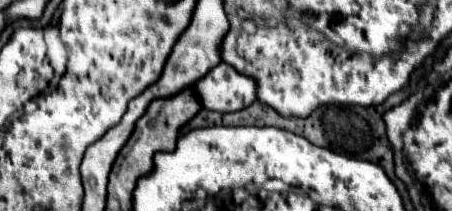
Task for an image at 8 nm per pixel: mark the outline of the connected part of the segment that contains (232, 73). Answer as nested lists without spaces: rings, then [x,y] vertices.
[[[220,62],[194,84],[194,94],[206,110],[232,112],[242,110],[256,100],[256,84],[234,66]]]

